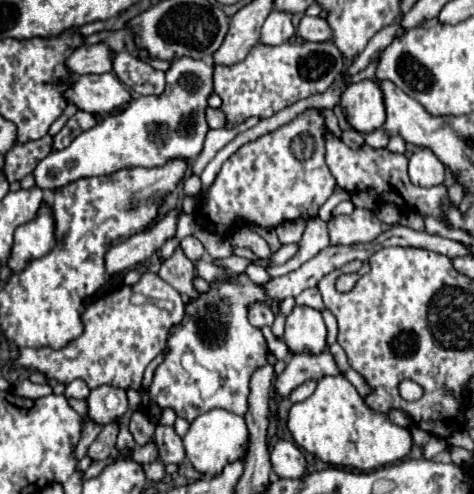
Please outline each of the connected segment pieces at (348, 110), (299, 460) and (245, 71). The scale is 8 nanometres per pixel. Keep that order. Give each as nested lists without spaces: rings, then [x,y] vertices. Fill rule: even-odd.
[[[376,80],[350,84],[340,100],[348,124],[360,134],[382,128],[384,124],[384,94]]]
[[[278,440],[270,452],[270,460],[278,478],[300,478],[306,474],[306,458],[294,442]]]
[[[300,36],[280,46],[258,42],[242,62],[232,66],[214,66],[214,92],[222,98],[220,110],[226,116],[226,128],[234,128],[248,118],[270,118],[278,110],[322,94],[342,74],[342,54],[334,42],[308,42]]]

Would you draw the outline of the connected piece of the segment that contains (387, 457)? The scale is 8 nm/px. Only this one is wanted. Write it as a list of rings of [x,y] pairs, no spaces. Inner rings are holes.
[[[344,376],[320,378],[314,394],[292,406],[288,414],[288,428],[294,442],[306,452],[318,456],[322,462],[358,470],[374,470],[394,464],[402,460],[412,446],[410,432],[392,424],[386,414],[372,412]]]

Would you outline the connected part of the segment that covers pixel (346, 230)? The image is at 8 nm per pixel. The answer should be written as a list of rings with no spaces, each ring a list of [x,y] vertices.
[[[354,208],[348,216],[336,216],[328,222],[332,244],[372,242],[382,232],[382,222],[372,210]]]

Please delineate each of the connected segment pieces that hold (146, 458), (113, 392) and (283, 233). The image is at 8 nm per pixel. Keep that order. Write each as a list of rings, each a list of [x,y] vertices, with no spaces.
[[[151,441],[144,446],[137,446],[132,451],[130,458],[139,464],[146,464],[156,460],[158,456],[158,448],[154,441]]]
[[[100,386],[88,396],[88,420],[98,426],[106,426],[114,420],[120,420],[128,410],[126,392],[112,386]]]
[[[296,220],[288,224],[280,224],[280,228],[276,228],[276,234],[282,244],[292,244],[292,242],[300,242],[304,228],[306,228],[306,220]]]

